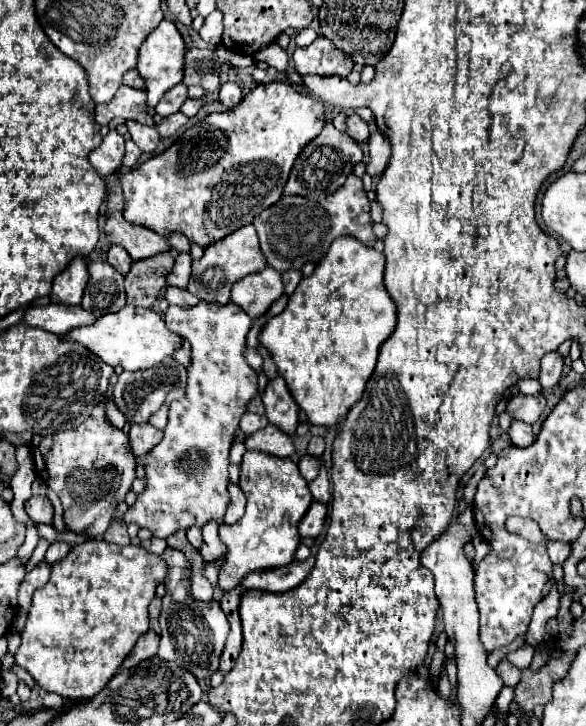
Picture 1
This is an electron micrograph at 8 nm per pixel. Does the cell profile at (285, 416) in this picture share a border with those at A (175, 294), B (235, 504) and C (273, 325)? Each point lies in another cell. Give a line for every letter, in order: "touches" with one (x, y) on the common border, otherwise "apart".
A: apart
B: apart
C: touches (289, 392)

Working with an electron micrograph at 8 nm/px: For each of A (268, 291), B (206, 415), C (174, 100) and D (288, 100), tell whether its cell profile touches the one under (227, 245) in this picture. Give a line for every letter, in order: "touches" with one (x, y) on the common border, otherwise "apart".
A: touches (244, 277)
B: touches (215, 301)
C: apart
D: touches (228, 235)

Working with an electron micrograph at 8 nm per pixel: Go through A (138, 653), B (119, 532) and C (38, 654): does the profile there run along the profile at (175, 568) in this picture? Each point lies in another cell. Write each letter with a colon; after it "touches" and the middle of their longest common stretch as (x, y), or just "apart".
A: touches (158, 643)
B: apart
C: touches (167, 567)

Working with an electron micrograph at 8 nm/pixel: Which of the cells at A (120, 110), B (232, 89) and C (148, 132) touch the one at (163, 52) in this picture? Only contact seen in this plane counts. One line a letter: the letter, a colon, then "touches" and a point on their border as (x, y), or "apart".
A: touches (146, 98)
B: apart
C: apart

